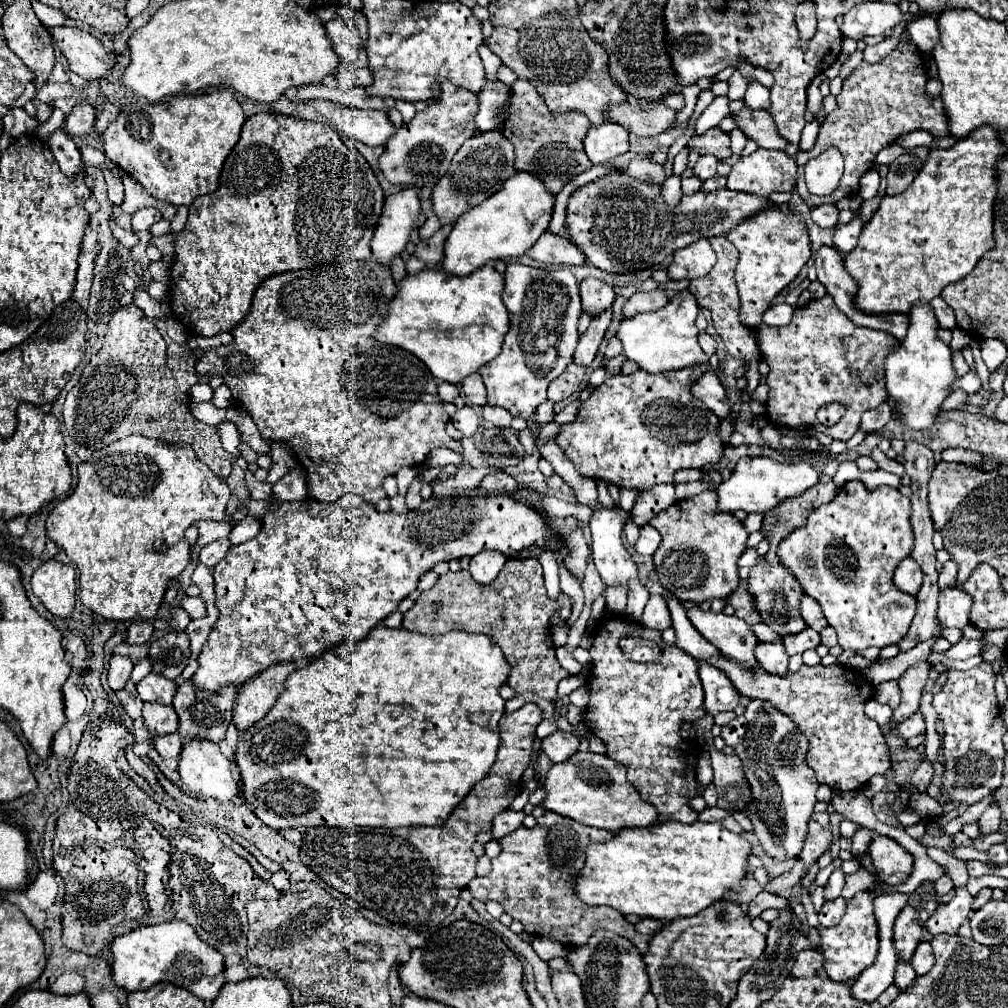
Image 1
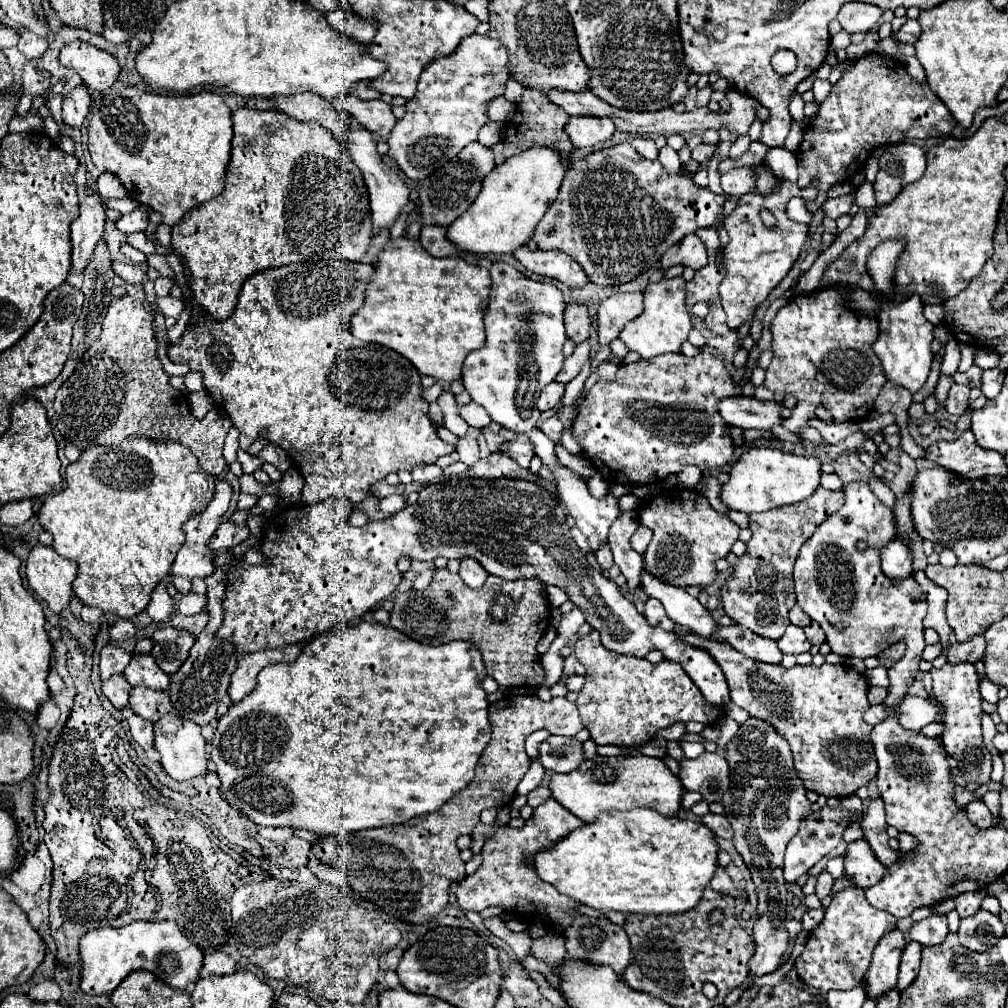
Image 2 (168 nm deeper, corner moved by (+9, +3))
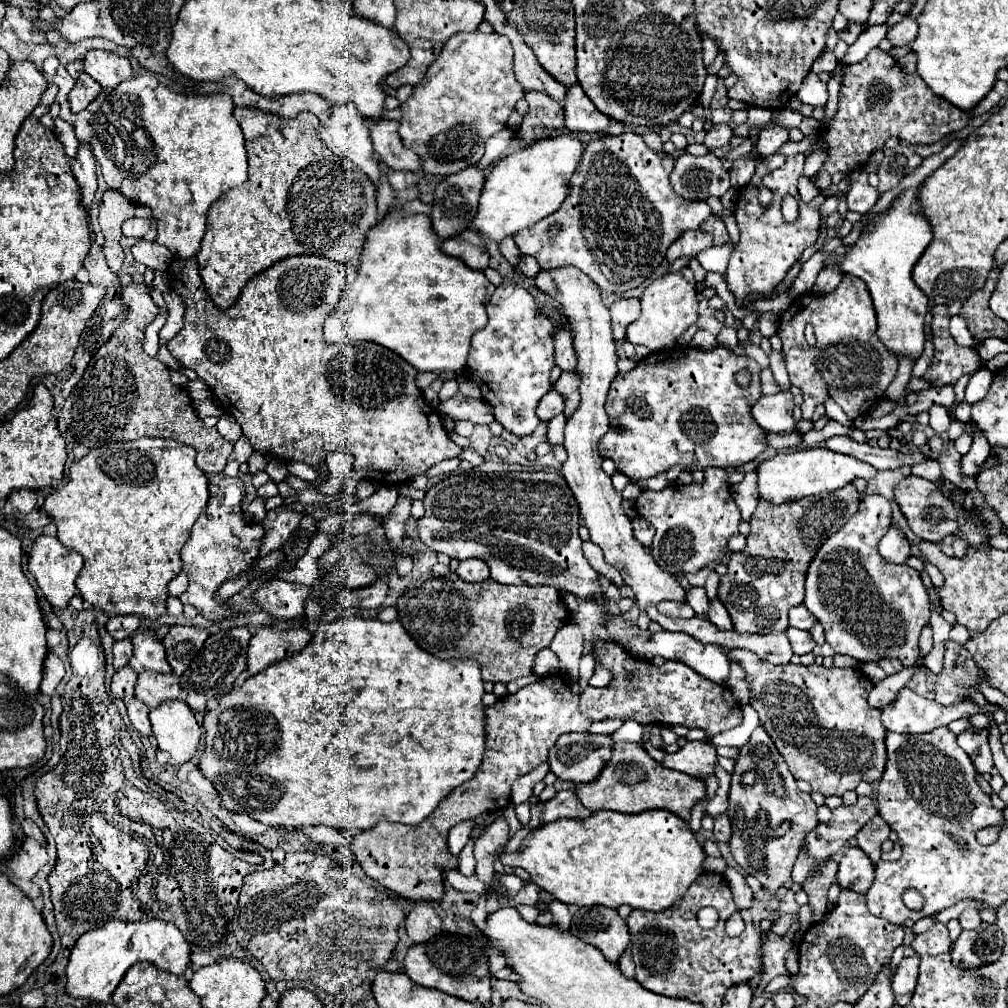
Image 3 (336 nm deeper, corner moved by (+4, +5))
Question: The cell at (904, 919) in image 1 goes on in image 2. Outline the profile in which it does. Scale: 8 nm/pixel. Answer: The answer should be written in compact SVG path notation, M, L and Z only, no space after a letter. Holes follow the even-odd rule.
M898 929L890 931L876 945L870 969L866 973L866 993L868 993L868 997L880 999L886 991L896 987L898 965L900 965L900 955L902 955L904 945L906 945L904 935Z

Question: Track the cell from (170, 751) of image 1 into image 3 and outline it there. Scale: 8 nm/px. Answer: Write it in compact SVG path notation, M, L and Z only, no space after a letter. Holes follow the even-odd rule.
M131 699L127 703L127 713L129 713L129 721L133 723L133 727L143 737L151 737L151 721L149 721L149 709L147 709L147 705L139 703L139 699Z

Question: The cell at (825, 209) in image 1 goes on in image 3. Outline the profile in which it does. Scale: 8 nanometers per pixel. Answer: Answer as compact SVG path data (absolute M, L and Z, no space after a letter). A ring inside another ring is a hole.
M857 171L849 179L851 179L851 189L845 195L847 207L849 207L849 211L857 211L857 213L863 215L877 203L879 191L867 183L867 173L865 171Z

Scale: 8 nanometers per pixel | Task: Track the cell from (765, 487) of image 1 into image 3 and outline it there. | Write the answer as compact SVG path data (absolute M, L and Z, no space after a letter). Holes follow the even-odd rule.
M813 447L813 449L799 449L799 451L787 453L787 455L775 455L767 461L763 461L755 473L757 473L759 497L765 499L769 505L777 507L787 501L799 501L809 495L835 491L835 489L851 483L855 477L871 479L871 477L875 477L877 469L865 461L859 461L859 459L843 455L843 453L835 453L827 447Z

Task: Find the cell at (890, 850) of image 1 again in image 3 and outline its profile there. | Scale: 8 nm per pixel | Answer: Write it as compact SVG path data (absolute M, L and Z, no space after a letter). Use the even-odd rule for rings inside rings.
M849 847L839 861L837 883L845 889L867 893L875 877L875 865L861 847Z

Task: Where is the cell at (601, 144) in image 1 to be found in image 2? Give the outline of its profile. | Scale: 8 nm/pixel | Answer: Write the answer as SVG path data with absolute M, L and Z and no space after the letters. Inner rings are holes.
M570 117L564 131L568 133L574 147L590 147L598 143L606 143L614 133L614 121L608 117Z

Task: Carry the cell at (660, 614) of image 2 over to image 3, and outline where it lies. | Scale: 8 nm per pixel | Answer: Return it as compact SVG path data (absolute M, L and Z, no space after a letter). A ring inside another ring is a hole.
M675 601L657 603L657 611L671 619L687 619L687 617L695 615L695 611L691 611L691 607L687 603L675 603Z

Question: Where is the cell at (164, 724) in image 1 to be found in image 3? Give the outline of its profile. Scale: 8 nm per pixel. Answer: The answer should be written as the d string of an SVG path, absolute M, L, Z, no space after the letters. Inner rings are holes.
M145 671L135 683L135 697L149 709L159 707L163 701L173 701L181 697L179 679L171 675L159 675L155 671Z

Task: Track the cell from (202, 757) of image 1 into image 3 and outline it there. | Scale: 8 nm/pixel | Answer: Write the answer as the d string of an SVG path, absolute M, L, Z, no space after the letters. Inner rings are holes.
M167 701L149 713L153 735L161 751L169 753L169 765L179 767L193 759L201 741L201 727L183 701Z

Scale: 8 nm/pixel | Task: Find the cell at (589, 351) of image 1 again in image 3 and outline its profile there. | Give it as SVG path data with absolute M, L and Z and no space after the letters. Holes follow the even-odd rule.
M563 371L553 385L553 389L559 391L565 399L565 417L569 417L571 411L575 411L575 407L579 405L579 381L579 371Z

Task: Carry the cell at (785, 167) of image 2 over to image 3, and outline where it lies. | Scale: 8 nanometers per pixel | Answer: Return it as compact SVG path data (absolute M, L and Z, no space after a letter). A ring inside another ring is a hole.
M806 176L800 177L798 181L798 192L804 203L810 202L820 193L815 185L811 183L810 178Z

